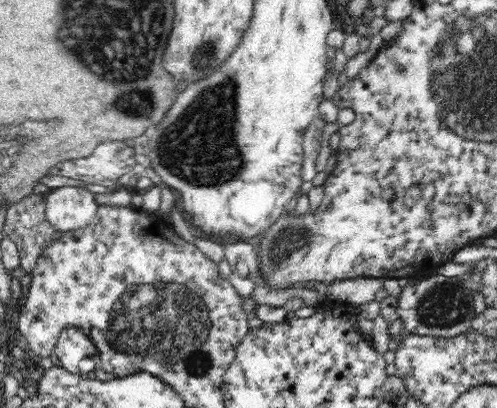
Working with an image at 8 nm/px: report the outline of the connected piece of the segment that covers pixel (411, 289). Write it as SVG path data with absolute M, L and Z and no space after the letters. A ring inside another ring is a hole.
M431 275L409 284L403 289L399 300L399 317L403 319L407 333L421 336L449 338L472 328L472 320L477 314L472 291L461 278Z

